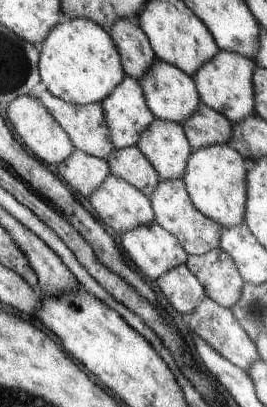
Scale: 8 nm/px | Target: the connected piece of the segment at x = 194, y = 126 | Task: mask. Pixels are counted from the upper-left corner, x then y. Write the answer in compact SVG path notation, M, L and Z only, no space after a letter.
M201 104L196 113L181 124L194 150L226 143L232 137L232 130L235 128L224 114L206 104Z

